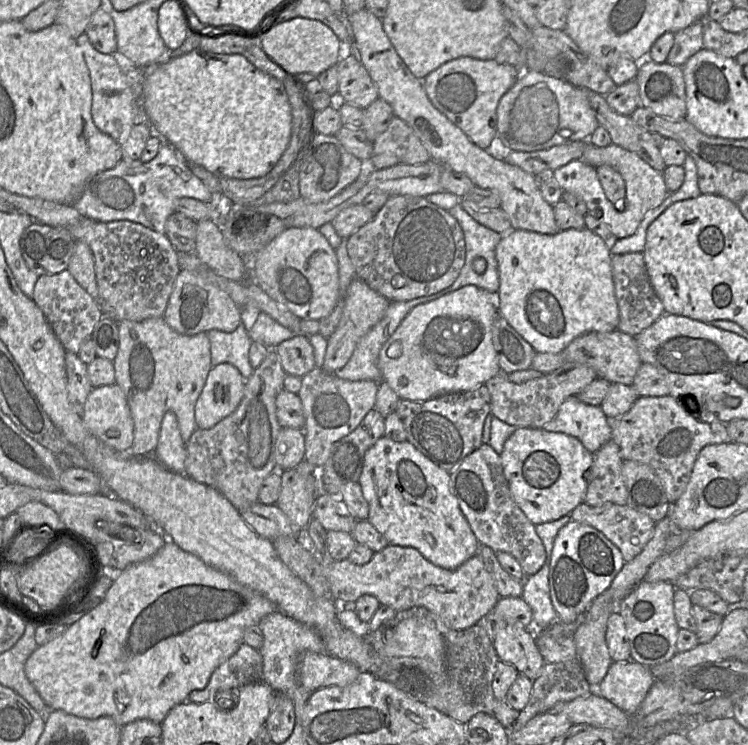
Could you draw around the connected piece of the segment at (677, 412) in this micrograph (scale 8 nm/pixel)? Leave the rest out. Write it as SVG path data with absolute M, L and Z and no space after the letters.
M669 394L639 396L629 411L611 420L611 428L612 440L620 447L623 459L651 466L659 476L670 504L686 490L700 451L709 444L731 441L726 423L696 420Z

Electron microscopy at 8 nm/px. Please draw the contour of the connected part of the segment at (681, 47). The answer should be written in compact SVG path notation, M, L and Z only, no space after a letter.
M702 21L674 34L674 43L666 63L682 67L688 59L703 48Z

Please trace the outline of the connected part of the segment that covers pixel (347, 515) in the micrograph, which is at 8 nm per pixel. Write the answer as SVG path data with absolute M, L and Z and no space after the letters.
M320 493L312 512L326 531L343 531L351 533L357 520L341 500L328 493Z

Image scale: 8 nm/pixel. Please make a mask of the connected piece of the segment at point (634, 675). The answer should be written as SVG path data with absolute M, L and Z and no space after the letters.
M612 662L605 678L592 692L633 716L656 679L650 667L633 662Z

